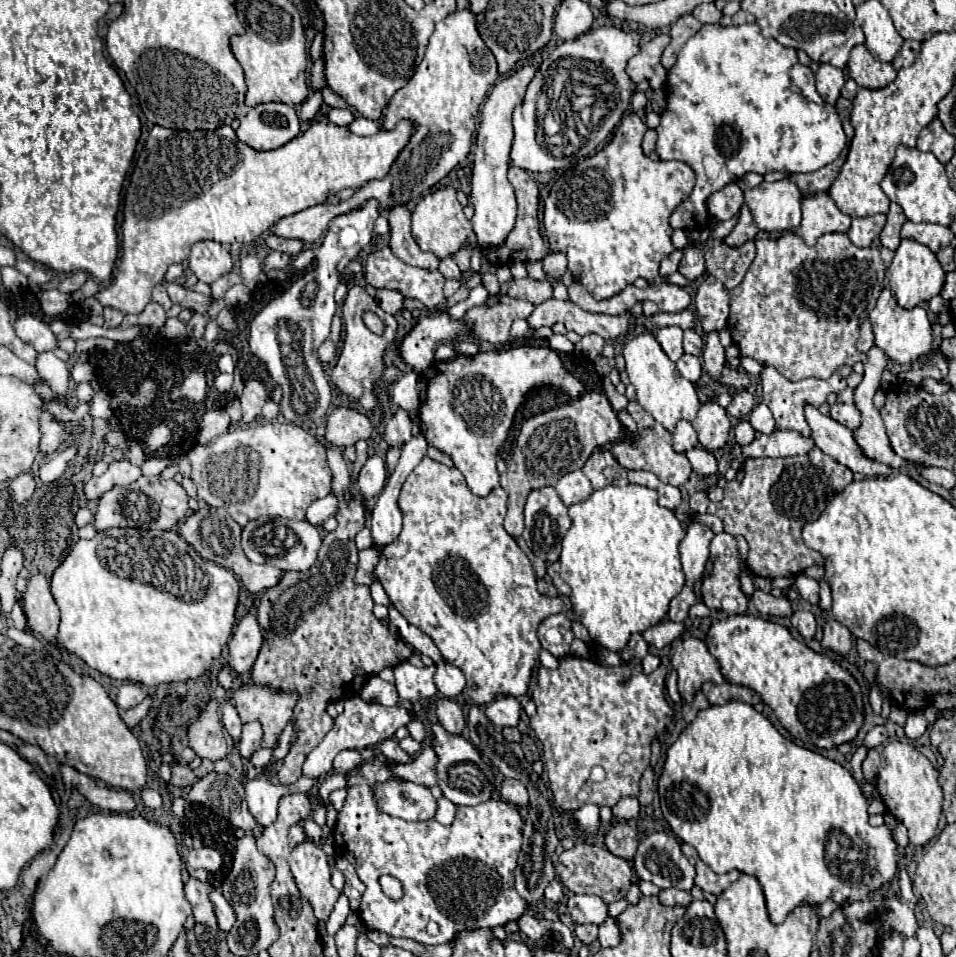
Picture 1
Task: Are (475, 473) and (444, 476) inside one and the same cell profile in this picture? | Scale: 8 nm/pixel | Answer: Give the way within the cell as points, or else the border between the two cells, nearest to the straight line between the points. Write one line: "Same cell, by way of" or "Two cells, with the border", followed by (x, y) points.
Two cells, with the border (455, 468), (464, 475), (470, 491), (474, 495), (478, 495), (478, 497), (487, 497), (496, 487), (500, 486)

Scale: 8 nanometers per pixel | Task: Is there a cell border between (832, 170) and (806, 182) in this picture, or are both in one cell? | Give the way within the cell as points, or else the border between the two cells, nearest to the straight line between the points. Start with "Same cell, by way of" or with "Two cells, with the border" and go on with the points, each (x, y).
Same cell, by way of (818, 174)

